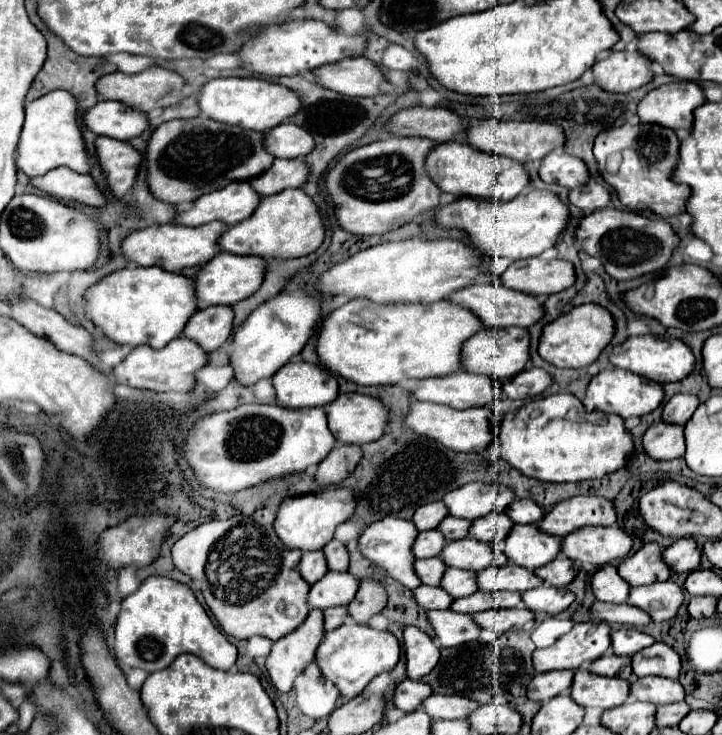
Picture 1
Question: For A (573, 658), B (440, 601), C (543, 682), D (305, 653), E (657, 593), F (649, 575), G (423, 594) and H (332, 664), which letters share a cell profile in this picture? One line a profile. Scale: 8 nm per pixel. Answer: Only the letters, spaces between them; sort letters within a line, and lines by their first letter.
A
B G
C
D
E
F
H

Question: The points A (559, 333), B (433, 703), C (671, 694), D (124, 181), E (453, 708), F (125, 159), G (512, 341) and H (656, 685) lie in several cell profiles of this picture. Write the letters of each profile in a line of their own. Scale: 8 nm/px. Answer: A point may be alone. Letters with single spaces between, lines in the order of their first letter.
A
B E
C H
D F
G

